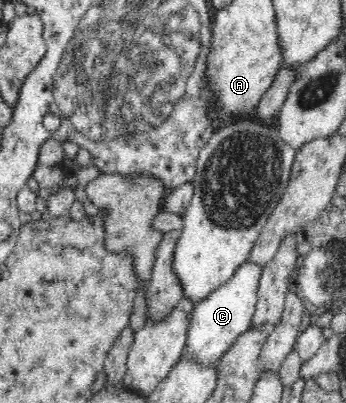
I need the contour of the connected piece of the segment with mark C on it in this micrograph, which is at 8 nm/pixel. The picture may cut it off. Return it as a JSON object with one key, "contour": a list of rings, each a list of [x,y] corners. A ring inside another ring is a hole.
{"contour":[[[246,260],[236,268],[234,276],[228,282],[211,292],[205,299],[196,302],[187,333],[184,352],[186,356],[203,366],[216,367],[220,358],[236,342],[236,338],[251,328],[262,271],[263,268],[259,264]]]}

